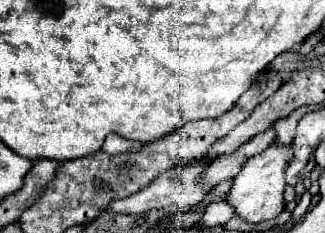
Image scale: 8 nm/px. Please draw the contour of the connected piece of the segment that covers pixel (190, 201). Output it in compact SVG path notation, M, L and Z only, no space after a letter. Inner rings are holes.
M194 164L190 168L184 170L166 170L164 174L160 174L160 178L156 178L150 186L146 186L144 190L124 198L124 200L116 200L112 202L108 208L104 208L106 212L120 212L120 214L144 214L148 210L154 208L168 208L168 206L196 206L198 202L204 200L204 196L210 192L206 186L198 184L198 176L204 172L208 164Z

